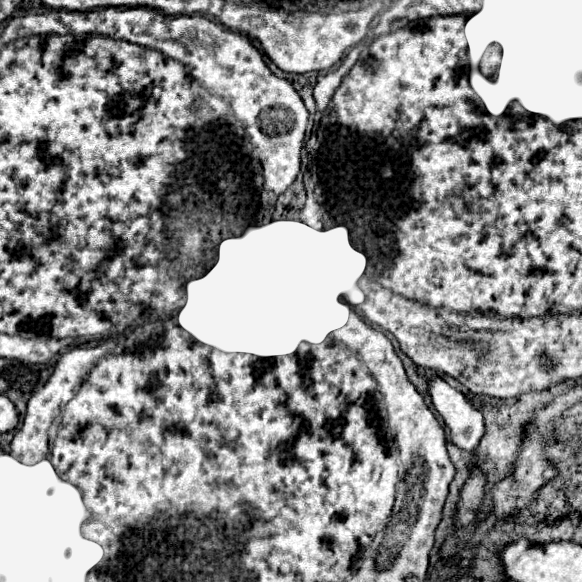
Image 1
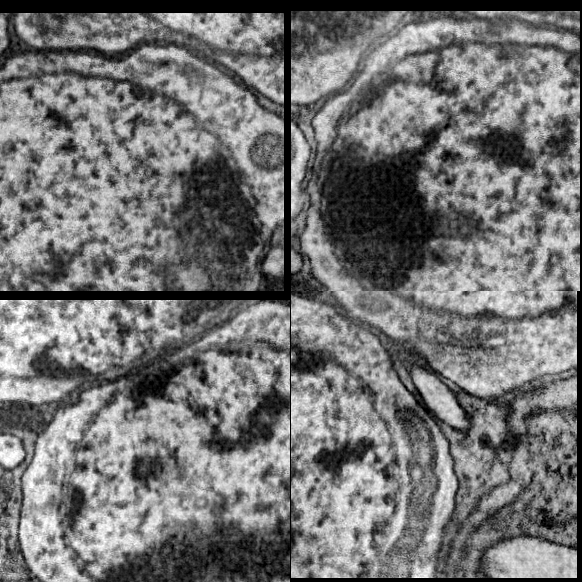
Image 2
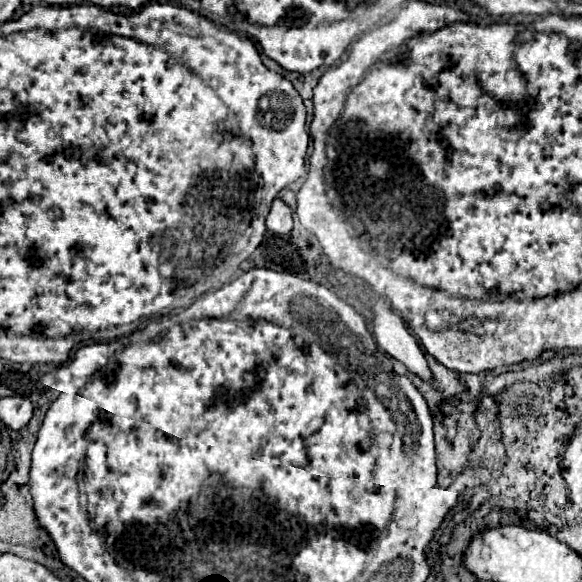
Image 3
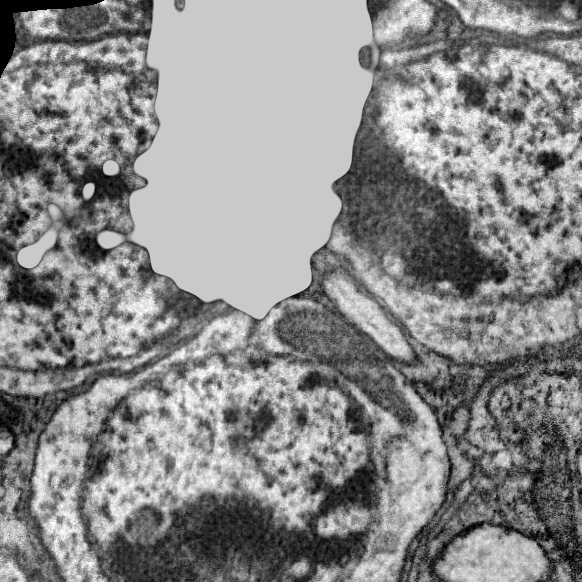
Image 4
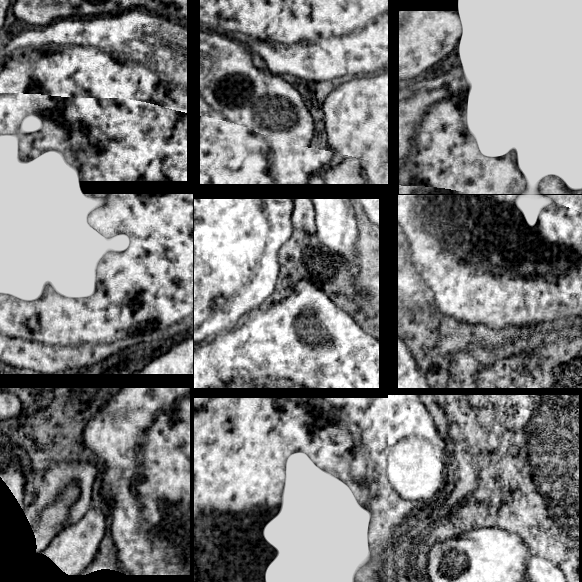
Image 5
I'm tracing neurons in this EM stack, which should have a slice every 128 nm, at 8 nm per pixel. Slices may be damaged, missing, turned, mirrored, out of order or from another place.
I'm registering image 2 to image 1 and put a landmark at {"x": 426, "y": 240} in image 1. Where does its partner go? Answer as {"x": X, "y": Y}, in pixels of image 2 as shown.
{"x": 430, "y": 267}

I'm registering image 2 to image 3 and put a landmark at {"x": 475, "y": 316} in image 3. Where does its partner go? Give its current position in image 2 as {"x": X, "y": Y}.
{"x": 480, "y": 325}

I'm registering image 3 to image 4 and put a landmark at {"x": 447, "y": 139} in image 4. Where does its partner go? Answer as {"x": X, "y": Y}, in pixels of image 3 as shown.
{"x": 446, "y": 123}

